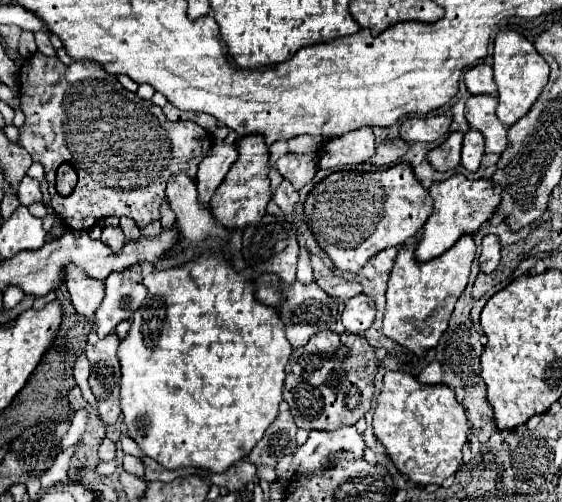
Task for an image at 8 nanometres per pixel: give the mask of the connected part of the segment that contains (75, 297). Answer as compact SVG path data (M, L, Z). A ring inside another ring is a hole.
M65 265L63 283L71 295L75 311L79 315L93 317L93 313L97 311L97 307L105 295L105 283L89 277L85 271L77 269L75 265Z

